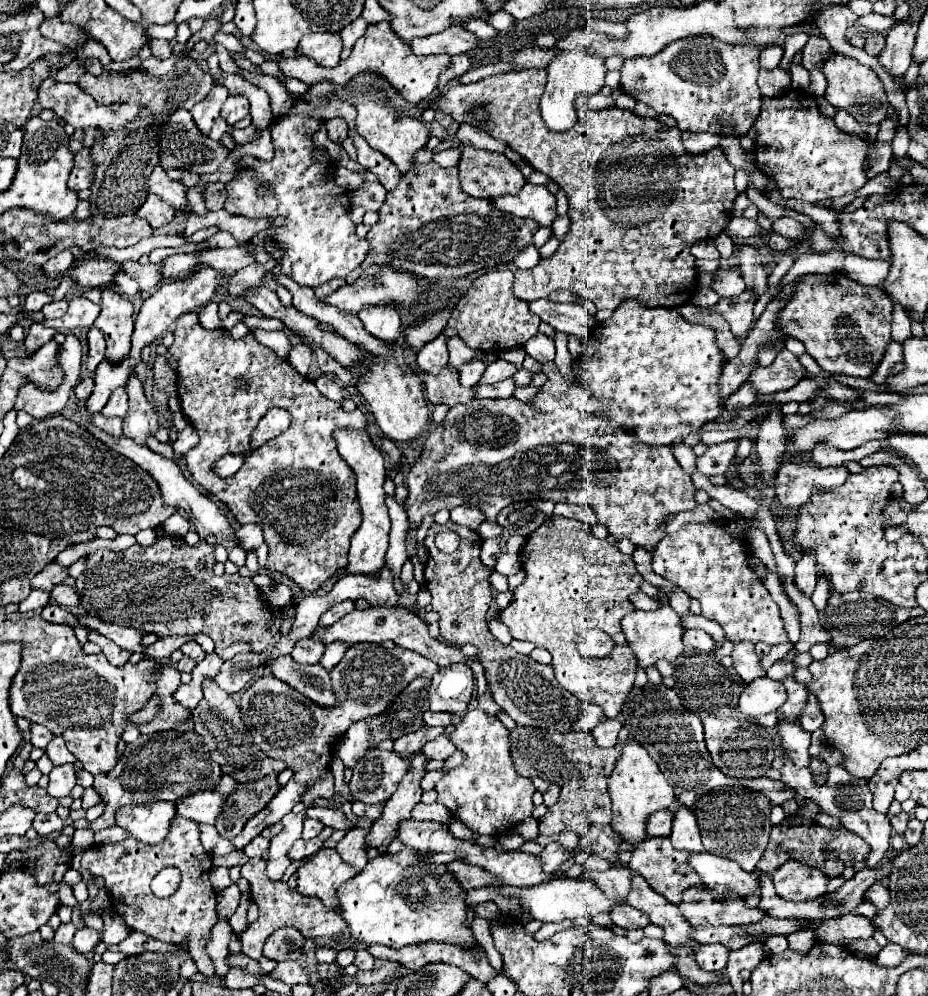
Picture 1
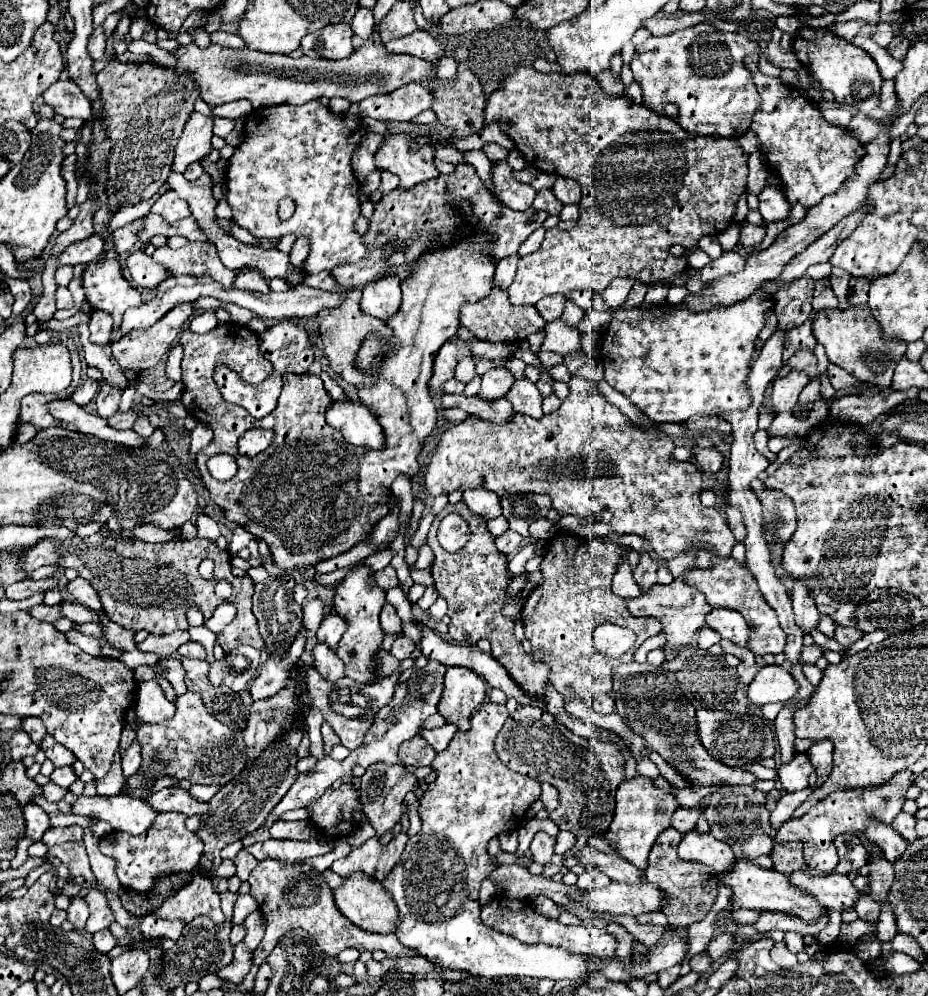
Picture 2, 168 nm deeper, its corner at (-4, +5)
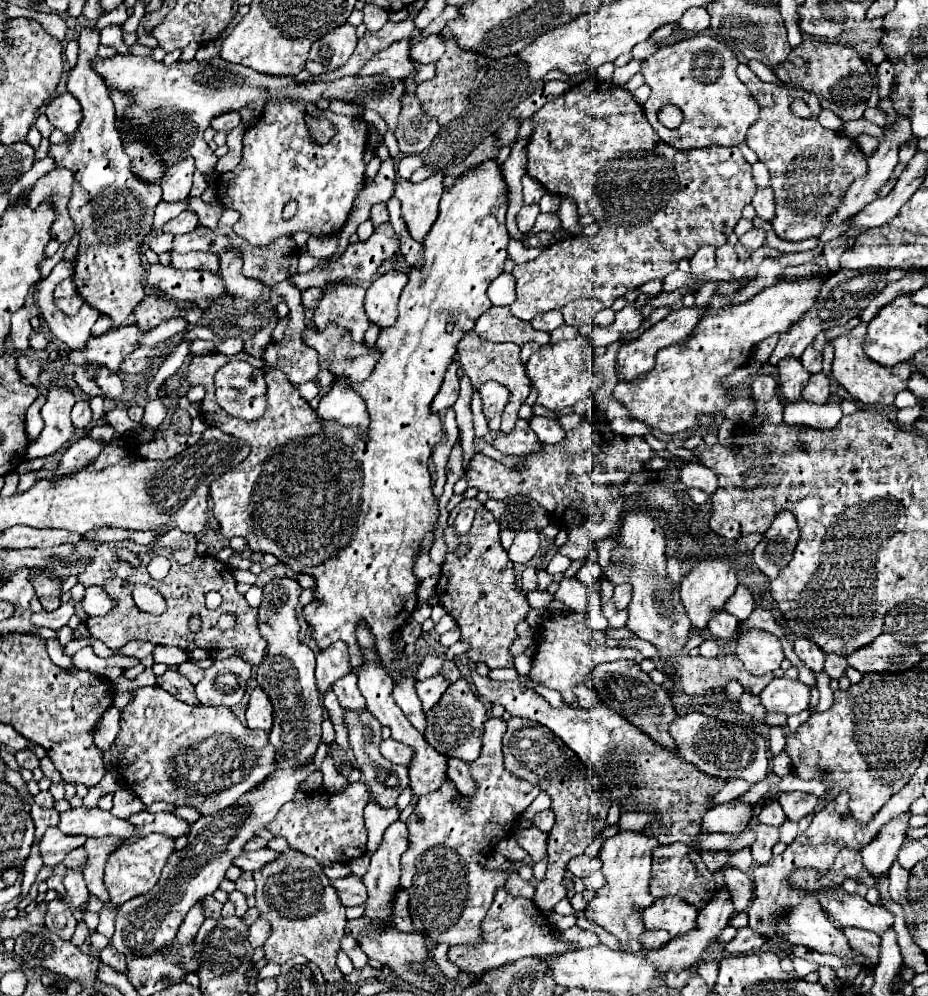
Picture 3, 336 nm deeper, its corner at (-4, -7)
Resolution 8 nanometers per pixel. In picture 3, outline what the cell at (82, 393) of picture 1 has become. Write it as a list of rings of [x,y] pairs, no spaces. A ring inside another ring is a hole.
[[[80,399],[74,409],[72,409],[72,423],[76,429],[88,427],[92,421],[92,409],[90,409],[90,401],[88,399]]]

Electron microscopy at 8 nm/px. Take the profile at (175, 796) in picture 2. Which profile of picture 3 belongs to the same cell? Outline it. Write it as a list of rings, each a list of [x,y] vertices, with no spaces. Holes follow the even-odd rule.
[[[140,811],[130,817],[130,823],[136,823],[136,827],[138,827],[136,839],[140,835],[148,835],[148,833],[174,835],[174,839],[176,839],[180,835],[188,835],[188,831],[190,831],[190,823],[186,819],[180,819],[174,813],[166,813],[166,811],[160,811],[160,813]]]

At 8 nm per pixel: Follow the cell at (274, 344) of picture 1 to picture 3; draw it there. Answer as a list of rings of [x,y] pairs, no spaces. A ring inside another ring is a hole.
[[[184,317],[180,319],[166,319],[164,323],[160,323],[156,329],[152,329],[150,333],[146,333],[146,339],[140,343],[140,345],[154,345],[154,343],[160,343],[168,337],[176,337],[180,333],[184,333],[188,329],[188,321]]]

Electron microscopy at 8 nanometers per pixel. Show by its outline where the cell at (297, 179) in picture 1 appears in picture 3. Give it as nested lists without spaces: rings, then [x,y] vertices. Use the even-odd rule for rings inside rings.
[[[272,101],[268,103],[262,117],[244,133],[244,153],[242,161],[236,169],[222,173],[216,183],[216,197],[224,207],[230,207],[240,213],[238,223],[234,225],[234,231],[244,237],[250,245],[270,245],[276,237],[294,235],[298,231],[310,233],[310,235],[332,235],[348,219],[348,213],[352,209],[352,203],[358,195],[358,191],[364,185],[364,151],[368,145],[368,123],[362,117],[342,117],[332,111],[320,111],[314,105],[304,105],[296,101]],[[304,113],[312,115],[314,119],[328,119],[336,133],[326,145],[318,145],[312,141],[308,123],[304,121]],[[288,201],[298,203],[298,213],[290,219],[282,219],[282,209]]]

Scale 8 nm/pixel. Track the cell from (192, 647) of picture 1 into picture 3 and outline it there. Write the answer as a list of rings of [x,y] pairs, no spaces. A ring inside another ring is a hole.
[[[184,661],[184,663],[180,663],[180,665],[178,665],[178,671],[180,671],[182,675],[186,675],[194,685],[204,677],[204,669],[198,667],[198,663],[194,663],[194,661]]]

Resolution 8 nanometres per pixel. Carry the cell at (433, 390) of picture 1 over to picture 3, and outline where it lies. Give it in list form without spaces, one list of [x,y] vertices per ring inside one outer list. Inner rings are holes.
[[[518,419],[510,433],[498,431],[494,435],[494,447],[506,455],[524,455],[538,449],[538,437],[530,431],[524,419]]]

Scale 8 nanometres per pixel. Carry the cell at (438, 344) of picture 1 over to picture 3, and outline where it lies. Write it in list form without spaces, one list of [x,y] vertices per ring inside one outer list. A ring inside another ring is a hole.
[[[450,363],[448,371],[444,375],[444,383],[442,383],[438,395],[434,397],[430,409],[434,413],[442,413],[442,411],[446,411],[448,407],[454,405],[456,397],[458,397],[458,365],[456,363]]]

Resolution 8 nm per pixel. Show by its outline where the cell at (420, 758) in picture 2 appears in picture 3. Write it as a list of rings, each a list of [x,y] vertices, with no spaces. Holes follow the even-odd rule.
[[[384,739],[382,743],[380,743],[380,751],[382,751],[382,755],[384,757],[388,757],[392,763],[396,763],[396,765],[404,765],[404,767],[408,767],[410,763],[412,763],[412,747],[408,747],[408,745],[404,745],[404,743],[400,743],[400,741],[394,741],[394,739]]]

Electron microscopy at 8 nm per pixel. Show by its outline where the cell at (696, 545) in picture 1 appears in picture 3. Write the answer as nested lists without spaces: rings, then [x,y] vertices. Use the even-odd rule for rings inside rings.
[[[744,629],[736,647],[736,657],[752,675],[764,675],[780,667],[784,651],[780,641],[764,629]]]

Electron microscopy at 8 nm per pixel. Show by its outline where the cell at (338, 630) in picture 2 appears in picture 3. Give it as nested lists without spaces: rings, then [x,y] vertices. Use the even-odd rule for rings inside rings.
[[[336,641],[328,649],[316,653],[316,685],[320,693],[330,689],[336,679],[348,673],[352,673],[352,665],[348,659],[348,645],[344,641]]]

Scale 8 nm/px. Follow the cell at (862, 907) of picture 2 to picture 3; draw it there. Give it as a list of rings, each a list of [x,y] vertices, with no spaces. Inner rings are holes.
[[[846,927],[844,935],[850,939],[850,949],[854,953],[860,953],[870,959],[870,963],[878,963],[878,947],[880,947],[880,935],[856,927]]]

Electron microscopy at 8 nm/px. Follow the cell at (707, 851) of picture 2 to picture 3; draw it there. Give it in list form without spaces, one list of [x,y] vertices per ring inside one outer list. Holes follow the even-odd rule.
[[[724,867],[718,873],[722,875],[724,887],[728,889],[728,893],[732,897],[736,911],[746,911],[748,901],[752,899],[752,881],[748,879],[748,875],[736,867]]]

